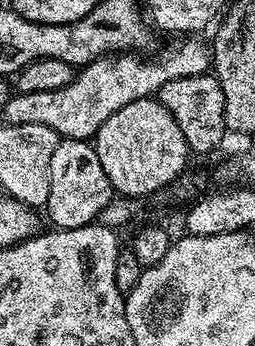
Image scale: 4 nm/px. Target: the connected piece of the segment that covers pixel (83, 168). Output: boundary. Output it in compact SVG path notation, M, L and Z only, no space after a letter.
M59 139L56 154L52 154L52 182L48 186L48 202L44 209L45 215L50 215L50 220L55 229L79 228L85 224L95 223L98 216L110 204L110 199L115 199L114 187L108 182L108 174L104 174L104 166L100 166L100 158L96 158L93 143L85 140Z

